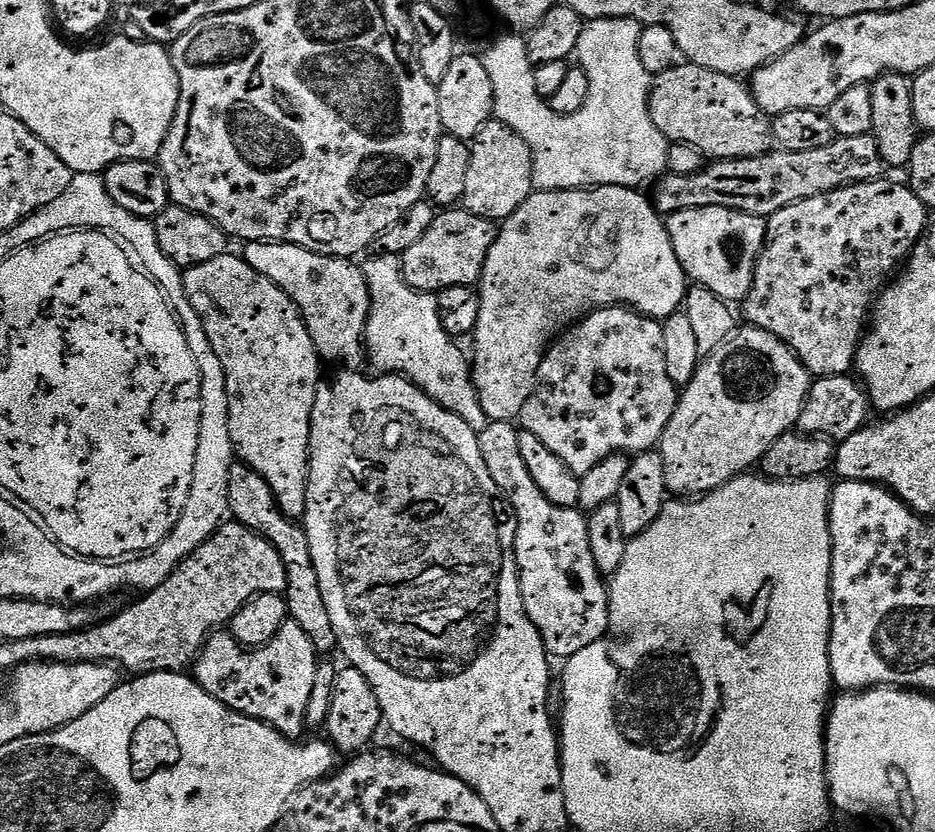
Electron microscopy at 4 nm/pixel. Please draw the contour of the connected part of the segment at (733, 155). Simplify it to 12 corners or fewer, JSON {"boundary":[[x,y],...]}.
{"boundary":[[689,62],[652,78],[669,145],[709,161],[773,147],[743,79]]}

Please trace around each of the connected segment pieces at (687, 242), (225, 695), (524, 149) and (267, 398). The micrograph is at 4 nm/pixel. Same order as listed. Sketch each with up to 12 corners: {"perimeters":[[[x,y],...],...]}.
{"perimeters":[[[706,206],[666,223],[693,285],[748,297],[765,217]],[[291,618],[260,648],[208,637],[194,679],[296,742],[318,653]],[[493,118],[470,141],[463,207],[503,222],[532,186],[530,146]],[[239,255],[183,269],[236,456],[306,510],[322,361]]]}

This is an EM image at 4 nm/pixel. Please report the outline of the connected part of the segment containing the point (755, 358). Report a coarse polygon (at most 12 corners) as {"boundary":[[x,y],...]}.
{"boundary":[[737,327],[679,393],[658,451],[669,493],[755,469],[812,381]]}

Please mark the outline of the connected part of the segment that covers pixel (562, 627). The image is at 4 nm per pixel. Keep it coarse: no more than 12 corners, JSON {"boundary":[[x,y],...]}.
{"boundary":[[518,428],[478,435],[516,515],[524,612],[549,657],[608,635],[587,515],[554,506]]}

